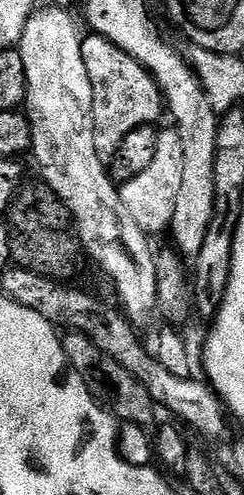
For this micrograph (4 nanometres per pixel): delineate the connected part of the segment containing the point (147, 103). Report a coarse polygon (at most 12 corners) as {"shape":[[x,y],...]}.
{"shape":[[105,37],[81,54],[95,98],[97,155],[158,124],[155,78]]}

